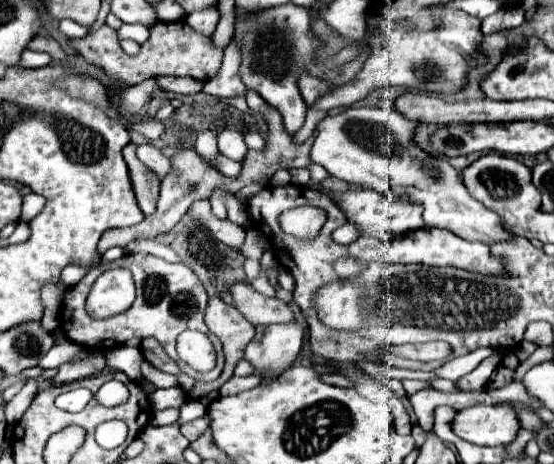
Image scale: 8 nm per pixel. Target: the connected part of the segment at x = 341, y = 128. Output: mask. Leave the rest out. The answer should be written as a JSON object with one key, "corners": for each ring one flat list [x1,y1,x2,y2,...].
{"corners":[[350,107,318,123,310,157,336,179,374,189,392,201,422,205,424,227,442,227,468,241,486,241,486,245,512,239,514,235,502,229,498,213,470,197,460,173,448,161,436,161,414,143,416,125,418,121,406,121,390,107]]}

